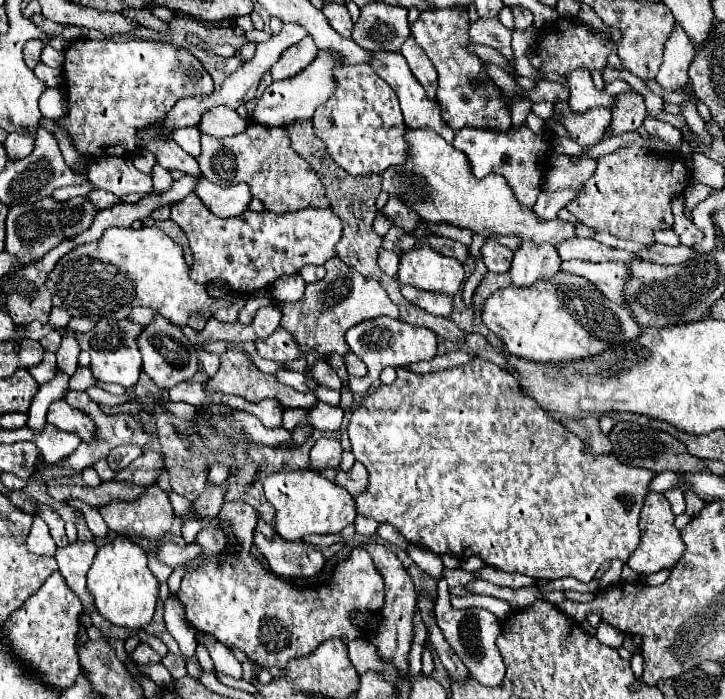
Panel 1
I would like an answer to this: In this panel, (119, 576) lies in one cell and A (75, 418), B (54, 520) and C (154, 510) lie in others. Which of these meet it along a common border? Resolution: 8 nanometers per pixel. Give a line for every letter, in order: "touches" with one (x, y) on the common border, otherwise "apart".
A: apart
B: apart
C: touches (126, 536)

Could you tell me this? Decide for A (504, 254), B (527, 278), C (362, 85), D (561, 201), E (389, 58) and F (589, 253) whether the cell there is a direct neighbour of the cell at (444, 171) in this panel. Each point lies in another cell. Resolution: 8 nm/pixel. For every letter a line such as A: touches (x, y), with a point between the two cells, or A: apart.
A: touches (500, 243)
B: touches (534, 242)
C: touches (408, 154)
D: touches (548, 219)
E: touches (431, 130)
F: touches (564, 240)

